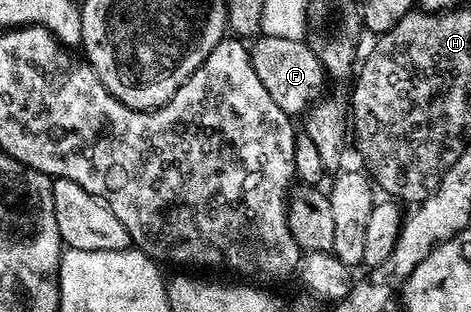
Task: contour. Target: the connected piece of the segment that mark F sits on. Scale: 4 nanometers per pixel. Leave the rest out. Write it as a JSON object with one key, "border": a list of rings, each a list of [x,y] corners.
{"border":[[[264,35],[255,43],[251,48],[253,65],[260,80],[276,100],[276,105],[290,116],[302,115],[320,97],[319,92],[327,81],[325,67],[317,52],[305,40],[278,38],[275,35]]]}

